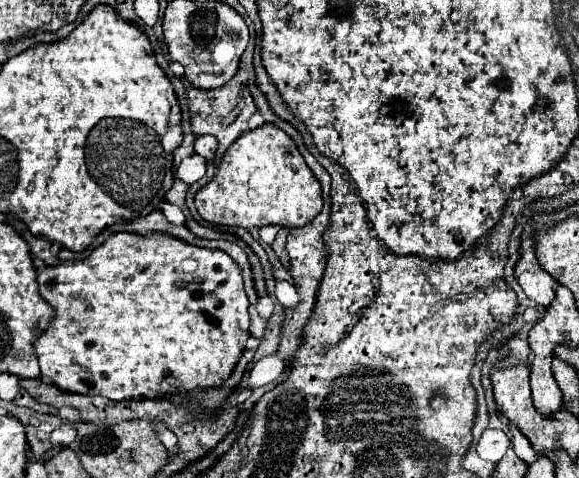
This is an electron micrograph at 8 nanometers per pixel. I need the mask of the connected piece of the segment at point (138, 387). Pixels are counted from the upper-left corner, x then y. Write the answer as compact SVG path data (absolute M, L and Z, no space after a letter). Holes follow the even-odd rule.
M112 233L106 243L96 247L88 259L82 261L64 261L52 267L46 267L38 273L38 285L40 285L40 297L52 305L54 317L50 321L50 327L42 331L34 339L36 357L40 361L42 377L50 379L54 385L58 385L62 391L72 393L84 393L84 395L102 395L112 401L122 399L134 399L134 397L154 397L162 393L180 393L180 391L192 391L196 387L218 387L224 383L224 379L232 373L234 365L238 363L246 339L250 337L250 315L248 315L248 297L244 293L244 283L240 275L240 267L232 261L232 257L220 249L202 249L188 243L182 243L180 239L174 239L172 235L138 235L138 233ZM192 259L192 271L188 271L186 263Z

